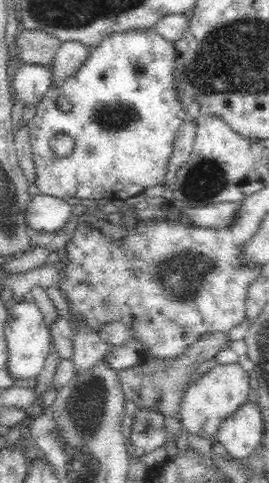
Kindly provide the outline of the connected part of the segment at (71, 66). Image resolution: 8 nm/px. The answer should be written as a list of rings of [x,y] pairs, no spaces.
[[[77,41],[62,43],[49,65],[50,88],[60,86],[66,82],[66,78],[74,76],[74,73],[78,72],[79,66],[84,64],[88,53],[89,50]]]

